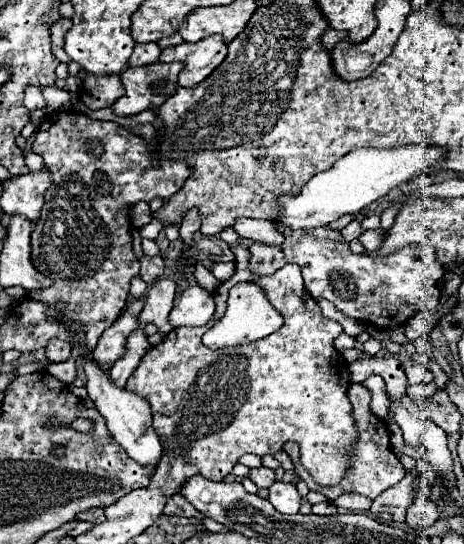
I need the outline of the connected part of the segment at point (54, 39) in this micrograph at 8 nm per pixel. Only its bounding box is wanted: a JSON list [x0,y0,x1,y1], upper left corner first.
[51,18,71,60]

